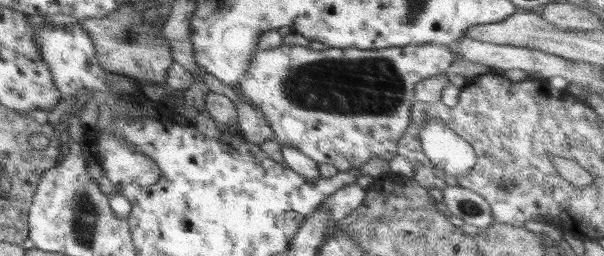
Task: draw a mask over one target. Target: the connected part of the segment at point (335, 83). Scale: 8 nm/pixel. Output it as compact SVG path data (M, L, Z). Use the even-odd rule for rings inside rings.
M435 43L378 50L336 47L313 50L293 44L258 48L249 68L239 78L236 91L267 119L281 147L288 145L318 164L333 165L339 172L345 172L360 168L373 157L389 163L396 157L399 139L411 125L415 85L427 77L449 72L453 61L457 61L457 54L451 45Z

